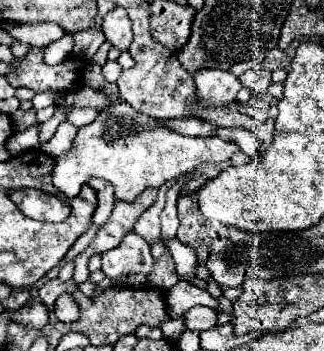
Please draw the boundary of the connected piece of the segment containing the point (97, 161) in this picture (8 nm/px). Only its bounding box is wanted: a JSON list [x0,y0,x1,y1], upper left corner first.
[53,102,239,202]

